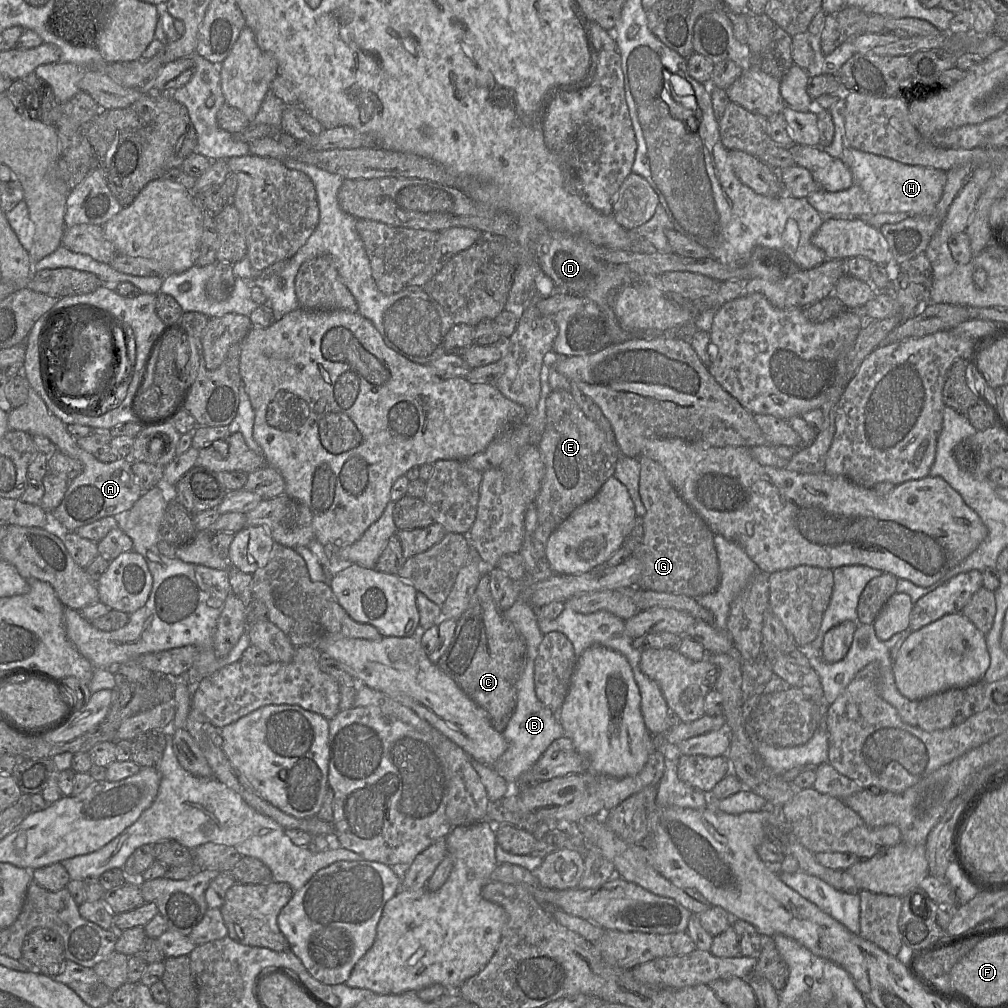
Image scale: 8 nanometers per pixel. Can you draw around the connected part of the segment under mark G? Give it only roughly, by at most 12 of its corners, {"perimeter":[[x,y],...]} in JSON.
{"perimeter":[[639,456],[637,587],[697,597],[720,581],[715,534]]}

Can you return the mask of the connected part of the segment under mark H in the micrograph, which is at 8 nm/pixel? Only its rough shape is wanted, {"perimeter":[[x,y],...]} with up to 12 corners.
{"perimeter":[[845,100],[831,144],[853,184],[806,198],[824,218],[932,214],[946,172],[853,148]]}

